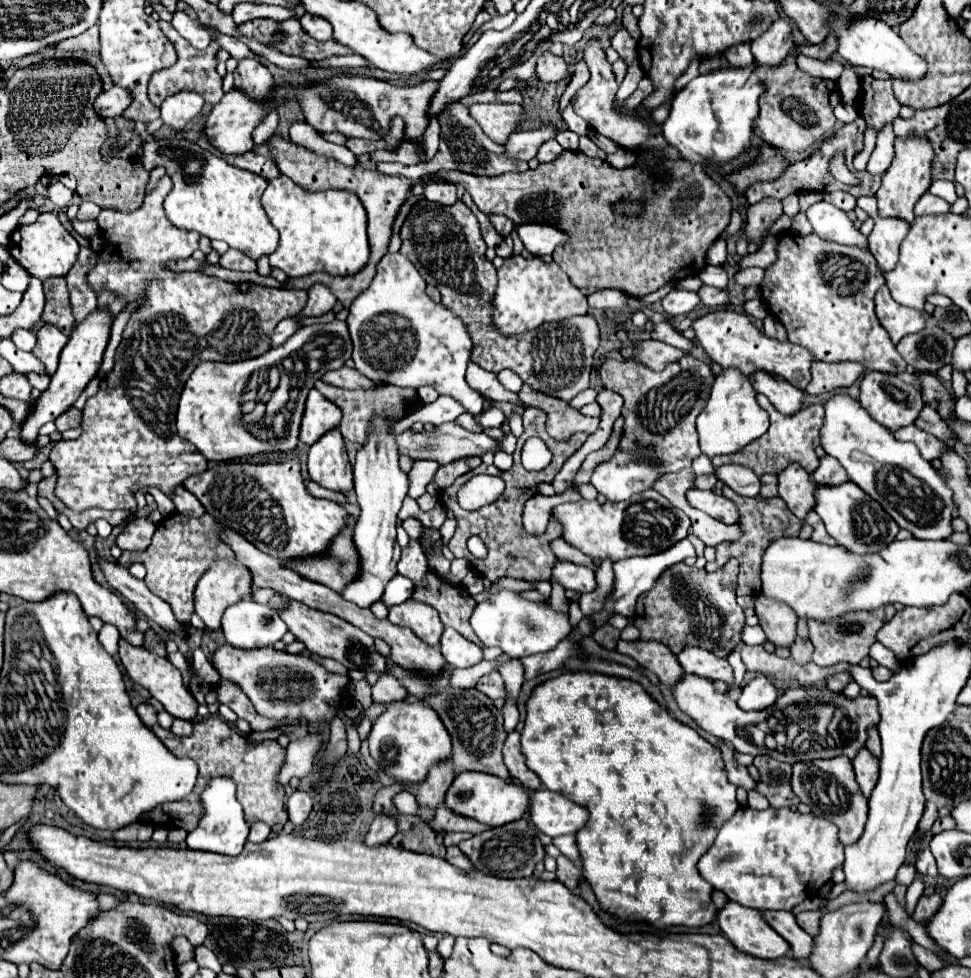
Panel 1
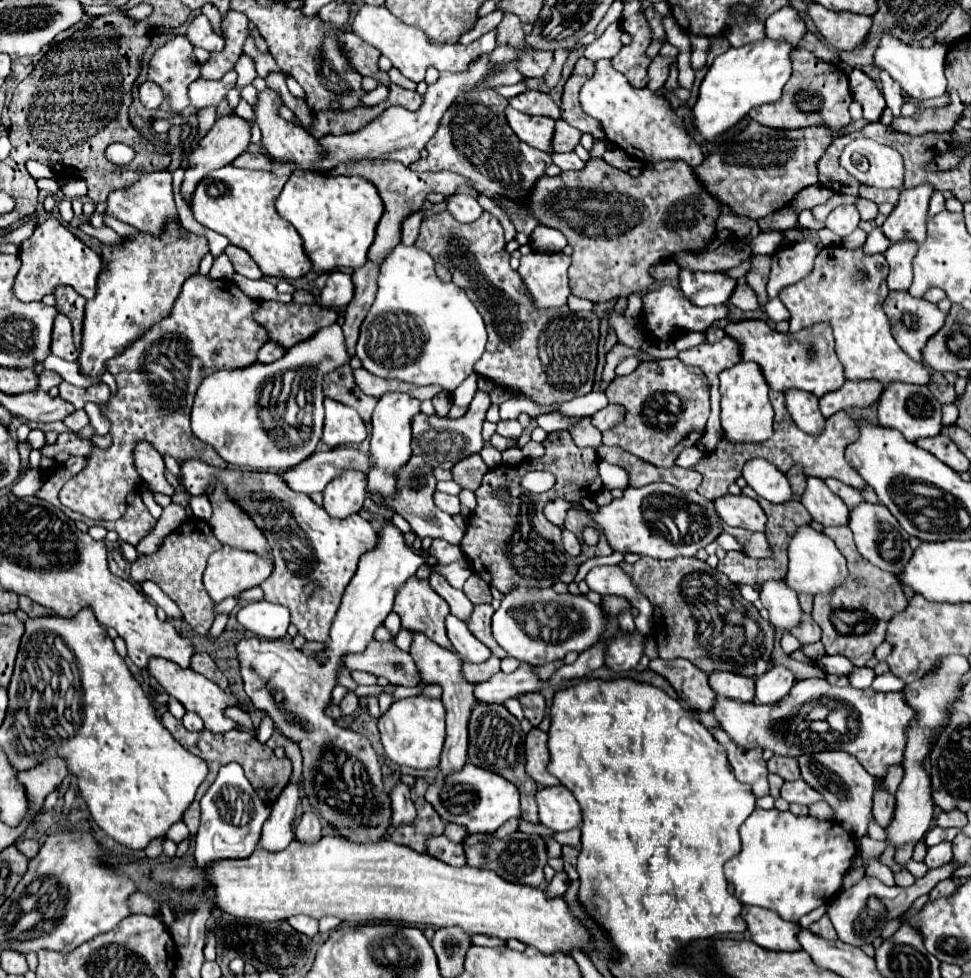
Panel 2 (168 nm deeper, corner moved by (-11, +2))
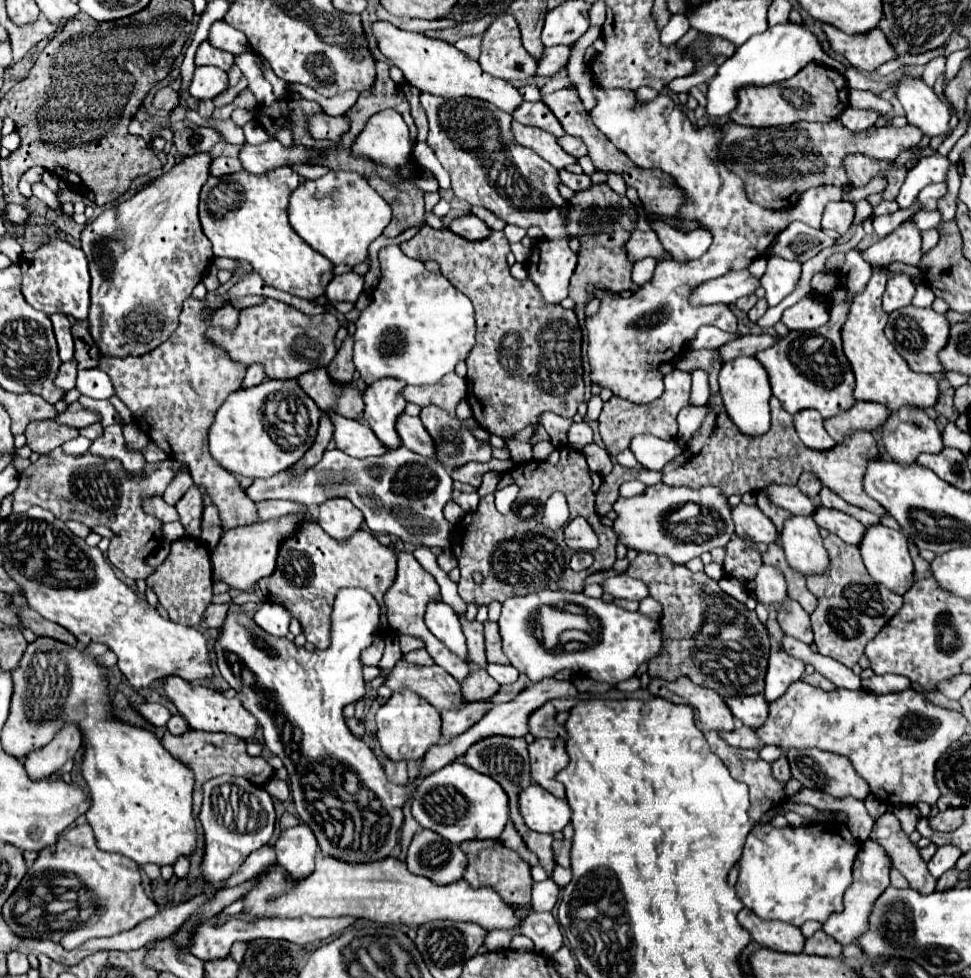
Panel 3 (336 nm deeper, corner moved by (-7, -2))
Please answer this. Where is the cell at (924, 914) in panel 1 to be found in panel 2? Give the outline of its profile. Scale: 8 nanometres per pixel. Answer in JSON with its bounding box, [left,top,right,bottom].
[929,880,955,900]

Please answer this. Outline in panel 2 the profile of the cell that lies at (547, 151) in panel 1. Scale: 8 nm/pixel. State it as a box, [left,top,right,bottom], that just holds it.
[551,152,583,170]

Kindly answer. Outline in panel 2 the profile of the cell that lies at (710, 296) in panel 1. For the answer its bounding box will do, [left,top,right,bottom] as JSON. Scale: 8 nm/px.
[729,282,759,310]

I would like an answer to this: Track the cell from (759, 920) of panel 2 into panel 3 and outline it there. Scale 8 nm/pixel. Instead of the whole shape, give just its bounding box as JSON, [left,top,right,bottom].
[737,908,805,952]

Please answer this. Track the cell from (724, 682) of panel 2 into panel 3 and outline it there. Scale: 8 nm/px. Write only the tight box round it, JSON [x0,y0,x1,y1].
[727,694,769,730]

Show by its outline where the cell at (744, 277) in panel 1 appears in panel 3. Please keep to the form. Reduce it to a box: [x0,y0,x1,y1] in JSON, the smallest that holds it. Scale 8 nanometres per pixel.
[761,256,801,306]

